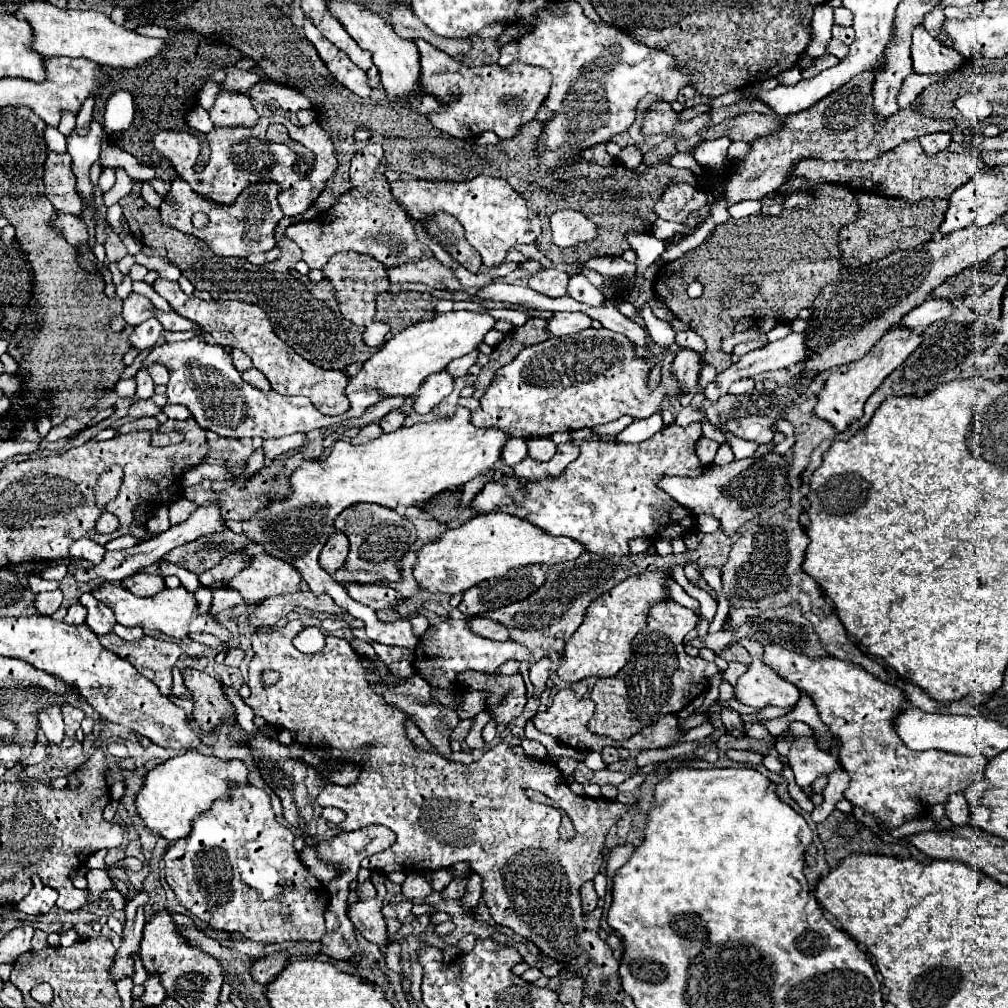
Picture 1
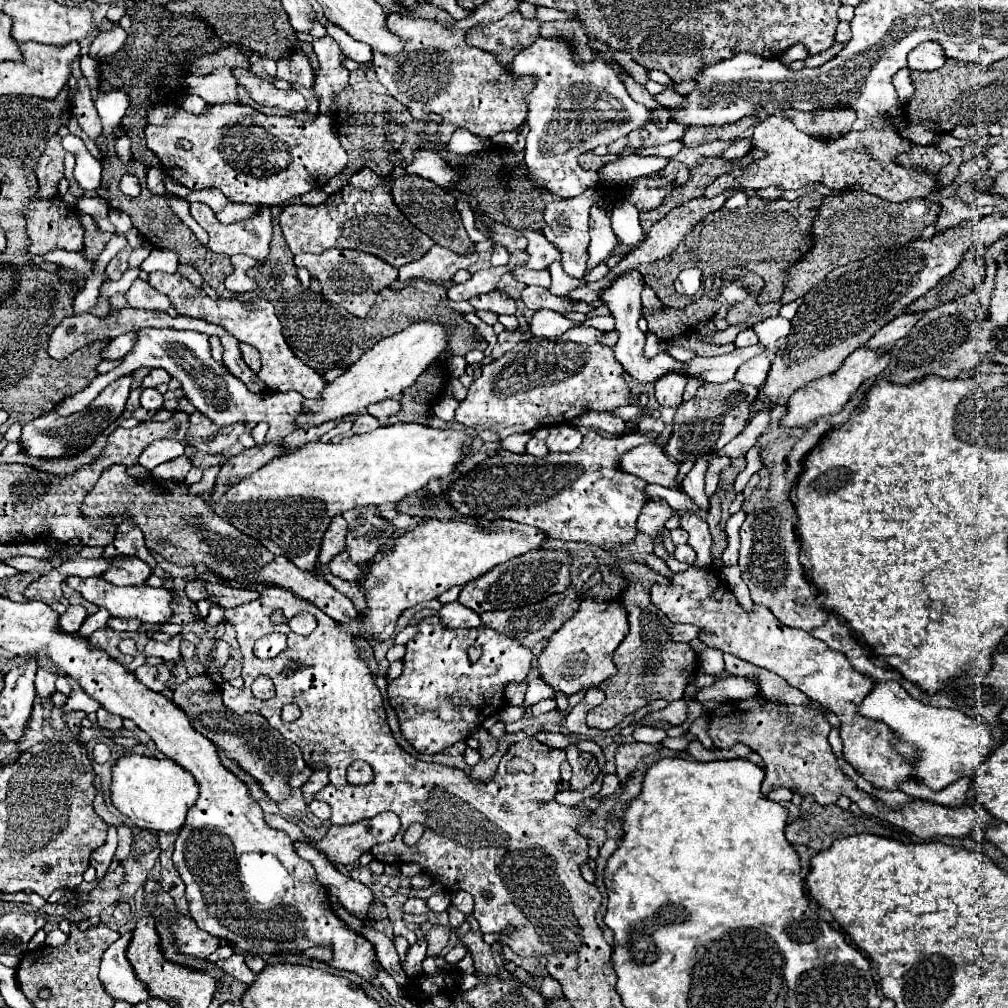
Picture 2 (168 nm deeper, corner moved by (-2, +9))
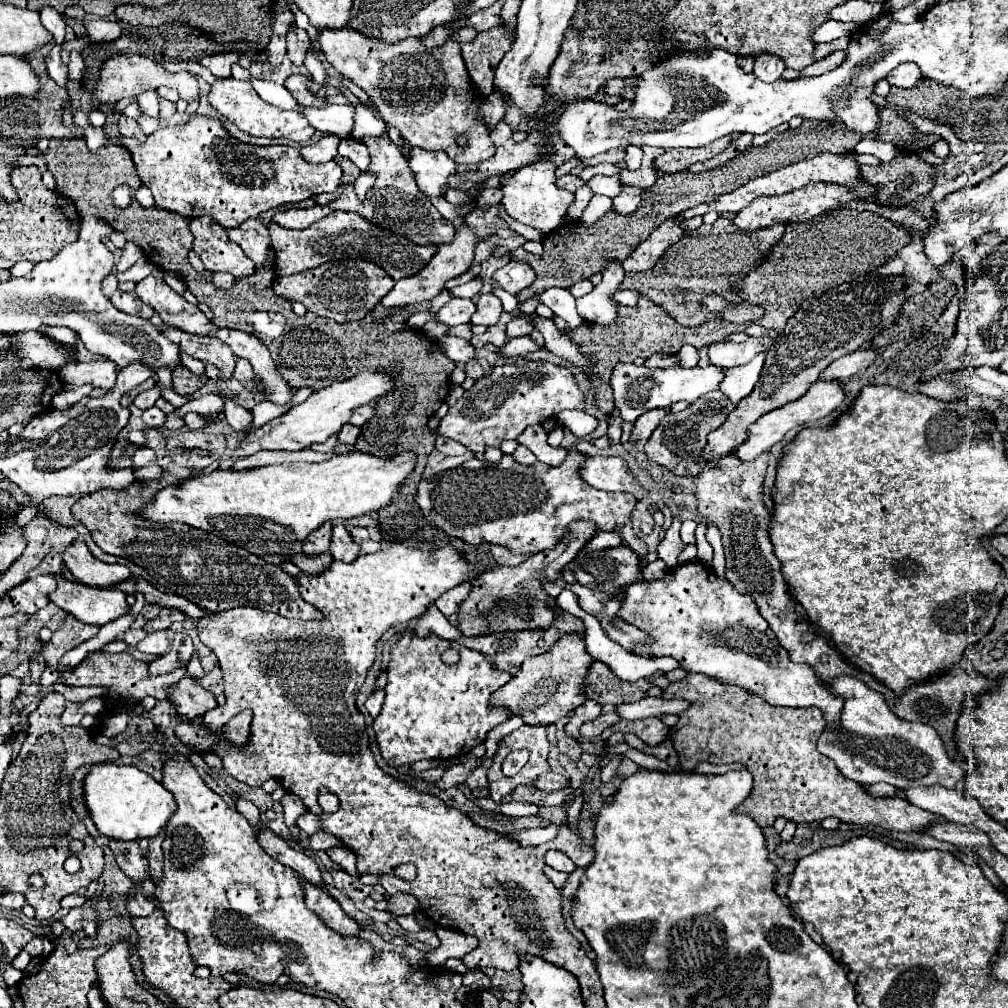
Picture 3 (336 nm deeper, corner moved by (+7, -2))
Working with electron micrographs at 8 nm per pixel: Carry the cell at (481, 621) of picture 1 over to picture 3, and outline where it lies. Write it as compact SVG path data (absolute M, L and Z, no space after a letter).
M430 605L428 611L422 617L418 617L418 621L414 625L414 633L416 635L432 635L432 633L436 633L438 637L448 639L448 641L458 641L462 637L460 629L450 625L448 619L440 613L440 609L436 605Z

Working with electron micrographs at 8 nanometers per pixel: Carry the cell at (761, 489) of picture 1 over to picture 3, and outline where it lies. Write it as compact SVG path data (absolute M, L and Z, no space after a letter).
M590 457L584 459L578 469L580 477L594 489L602 491L628 491L636 495L636 499L644 497L646 491L634 481L626 463L620 457Z

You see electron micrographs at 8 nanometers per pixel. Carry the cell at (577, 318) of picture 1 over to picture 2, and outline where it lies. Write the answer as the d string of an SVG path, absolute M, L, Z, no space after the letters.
M537 310L533 320L529 322L529 330L533 336L539 336L539 338L555 338L555 336L561 336L565 330L569 330L575 324L577 324L575 320L567 318L561 312Z

